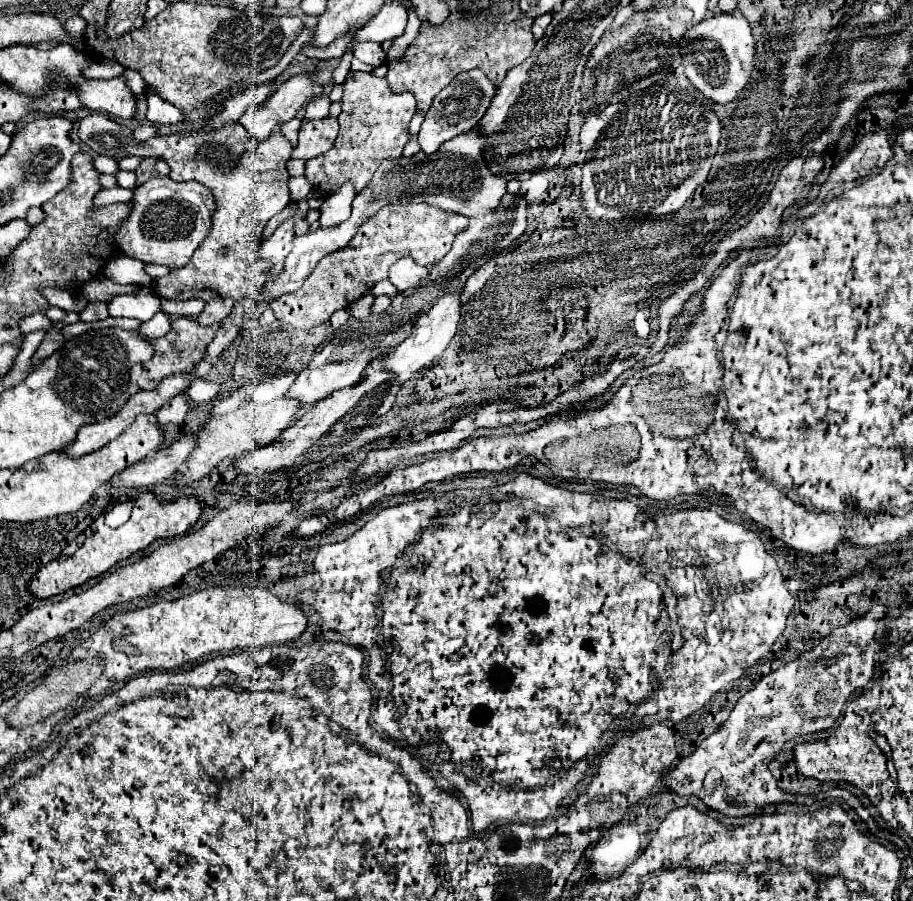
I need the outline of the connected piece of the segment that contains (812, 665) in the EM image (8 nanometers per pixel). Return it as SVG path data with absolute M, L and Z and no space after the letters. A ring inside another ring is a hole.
M883 606L869 610L859 620L835 628L815 648L797 660L763 676L731 710L729 718L705 738L693 754L681 758L665 774L665 786L675 794L699 796L709 808L727 816L755 814L759 806L775 802L809 802L807 794L791 794L777 786L769 770L775 754L793 738L831 728L843 714L851 694L869 688L875 676L877 652L885 644L885 628L891 612ZM731 804L743 804L745 810L729 810Z

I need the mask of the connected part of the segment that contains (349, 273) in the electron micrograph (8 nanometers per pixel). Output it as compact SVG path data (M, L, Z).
M399 202L397 206L385 206L365 226L359 228L357 238L351 240L347 248L341 248L321 258L313 274L297 292L283 294L269 306L279 322L291 324L297 330L311 330L313 326L327 322L335 310L351 306L357 298L367 294L379 280L385 280L389 276L387 272L391 264L395 264L399 258L411 256L421 266L433 266L451 250L455 236L467 226L467 216L457 216L457 212L443 212L425 202Z

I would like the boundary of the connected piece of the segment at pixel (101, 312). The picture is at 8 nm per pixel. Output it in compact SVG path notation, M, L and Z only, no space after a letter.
M89 302L87 308L79 314L83 322L93 322L93 320L103 320L107 318L107 304L105 302Z

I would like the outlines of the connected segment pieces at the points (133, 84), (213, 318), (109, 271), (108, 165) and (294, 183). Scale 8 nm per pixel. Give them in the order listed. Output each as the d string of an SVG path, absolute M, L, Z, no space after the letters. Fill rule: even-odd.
M125 70L123 76L127 78L127 84L129 84L129 88L133 90L135 96L143 96L143 94L145 94L145 88L147 88L147 86L145 86L145 80L143 80L143 76L141 76L139 72Z
M217 298L217 300L213 300L213 302L209 302L207 306L205 306L205 310L199 314L199 324L201 326L211 326L211 324L219 324L229 312L231 312L231 308L233 308L233 300L231 298Z
M115 256L107 262L105 276L109 276L117 284L139 284L153 288L153 278L147 274L145 264L141 260L133 260L129 256Z
M97 156L95 162L93 162L93 166L95 166L101 174L117 174L117 172L119 172L117 160L107 158L107 156Z
M297 176L297 178L289 178L289 190L291 190L291 198L299 202L313 190L313 186L303 176Z

